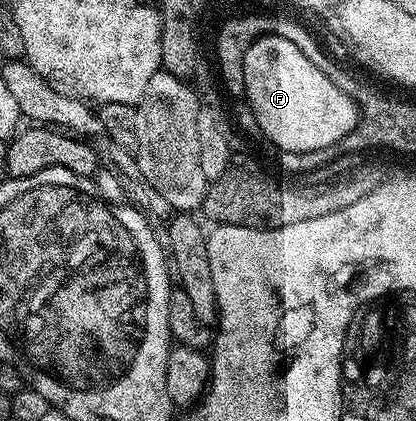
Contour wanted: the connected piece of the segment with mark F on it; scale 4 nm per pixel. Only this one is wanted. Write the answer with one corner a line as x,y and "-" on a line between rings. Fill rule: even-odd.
276,35
260,36
248,45
243,59
243,88
245,102
250,104
250,115
262,130
263,136
280,149
292,153
328,150
356,129
359,111
346,91
341,91
292,43

